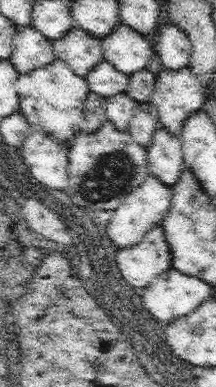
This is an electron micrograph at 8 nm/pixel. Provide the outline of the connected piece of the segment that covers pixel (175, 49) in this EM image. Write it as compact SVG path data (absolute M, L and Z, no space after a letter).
M166 22L166 25L159 27L160 36L158 43L153 48L168 70L180 70L188 67L192 52L192 43L187 34L173 22Z

